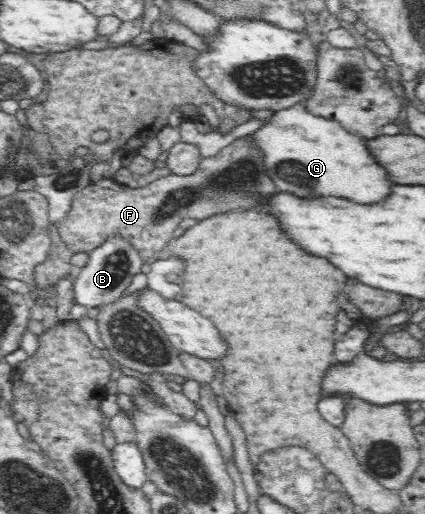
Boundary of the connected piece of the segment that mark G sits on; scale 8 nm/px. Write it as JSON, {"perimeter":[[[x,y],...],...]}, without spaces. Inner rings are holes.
{"perimeter":[[[297,103],[287,109],[274,112],[264,120],[263,125],[253,133],[253,136],[265,154],[265,167],[273,177],[279,193],[291,193],[305,201],[339,197],[357,205],[381,203],[393,193],[389,171],[383,165],[379,165],[373,153],[367,149],[369,137],[361,137],[361,133],[343,129],[338,121],[313,115],[306,109],[304,103]]]}

